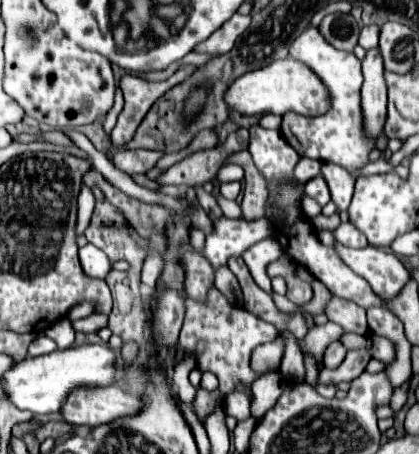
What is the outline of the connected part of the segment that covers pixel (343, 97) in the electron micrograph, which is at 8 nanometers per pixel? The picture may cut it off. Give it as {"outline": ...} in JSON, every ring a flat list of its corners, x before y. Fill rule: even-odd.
{"outline":[[308,27,300,33,290,47,290,57,306,63,316,71,316,75,324,81,330,91,332,107,320,117,306,117,298,113,282,115,282,135,296,149,300,157,318,159,322,163,336,163,346,171,362,169,368,163,368,155,376,149,376,141,364,133,364,117,360,105,360,87,362,87,362,71,360,59,354,53,334,49,318,31,318,27]]}

